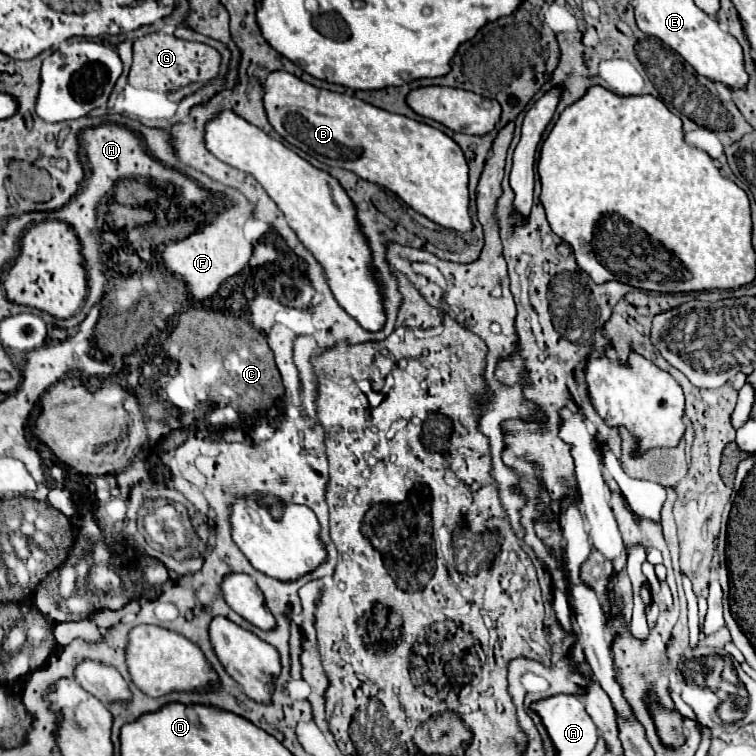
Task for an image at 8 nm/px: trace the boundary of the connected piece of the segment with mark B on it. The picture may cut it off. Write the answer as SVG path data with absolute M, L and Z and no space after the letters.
M285 71L269 73L269 77L265 81L265 105L267 105L269 123L273 125L273 129L281 137L285 137L291 145L303 149L311 157L317 157L321 163L353 171L361 179L367 179L381 187L387 187L389 191L399 195L413 211L425 215L427 219L431 219L433 223L437 223L441 227L463 231L463 233L473 229L473 221L469 215L467 159L465 159L461 147L451 137L447 137L443 131L439 131L431 125L413 121L409 117L389 113L389 111L369 105L361 99L313 87Z

